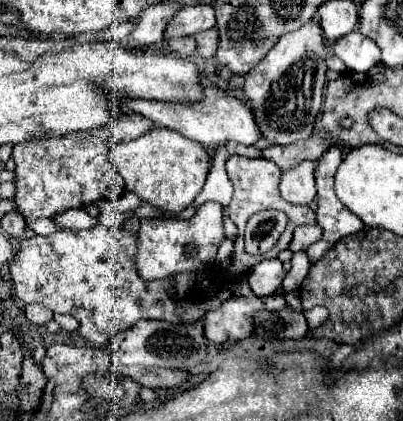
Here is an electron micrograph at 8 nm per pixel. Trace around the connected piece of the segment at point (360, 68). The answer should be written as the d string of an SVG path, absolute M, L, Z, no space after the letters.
M353 31L345 39L333 43L333 51L355 73L365 73L381 63L381 49L377 43L359 31Z

